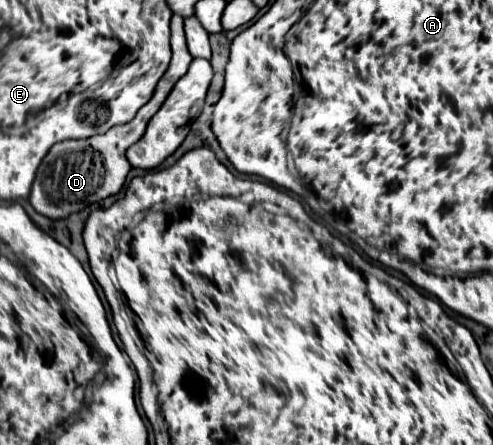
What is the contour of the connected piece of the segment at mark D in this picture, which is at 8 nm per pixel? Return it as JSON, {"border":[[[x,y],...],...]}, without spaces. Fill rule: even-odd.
{"border":[[[181,16],[171,18],[171,50],[173,50],[171,64],[169,64],[167,72],[161,76],[153,98],[139,110],[139,114],[131,122],[127,122],[123,126],[113,126],[111,130],[107,130],[107,134],[97,134],[97,136],[87,138],[87,140],[59,142],[47,152],[47,158],[43,158],[43,162],[37,170],[37,178],[33,182],[31,196],[29,196],[31,206],[39,214],[43,214],[51,220],[61,220],[61,218],[67,218],[75,212],[81,212],[91,202],[95,202],[95,200],[99,202],[99,200],[103,200],[103,198],[107,198],[113,192],[119,192],[123,188],[125,178],[131,170],[131,164],[125,156],[127,148],[131,144],[135,144],[145,134],[149,120],[163,106],[163,102],[169,96],[169,92],[173,90],[175,82],[187,72],[187,68],[193,60],[189,50],[187,50]]]}

